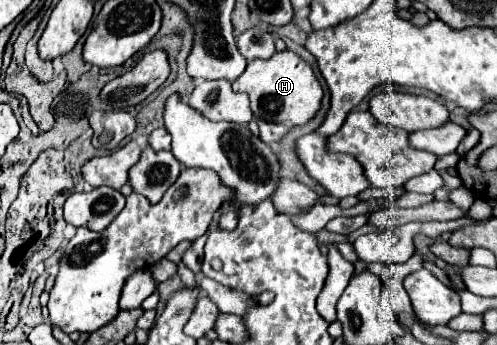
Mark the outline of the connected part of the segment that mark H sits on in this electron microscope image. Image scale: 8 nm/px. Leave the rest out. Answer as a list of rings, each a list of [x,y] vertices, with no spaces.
[[[291,50],[277,52],[269,60],[251,60],[245,72],[233,82],[233,90],[249,94],[253,114],[263,122],[275,124],[289,122],[293,126],[303,126],[319,112],[323,100],[323,88],[311,66]]]

